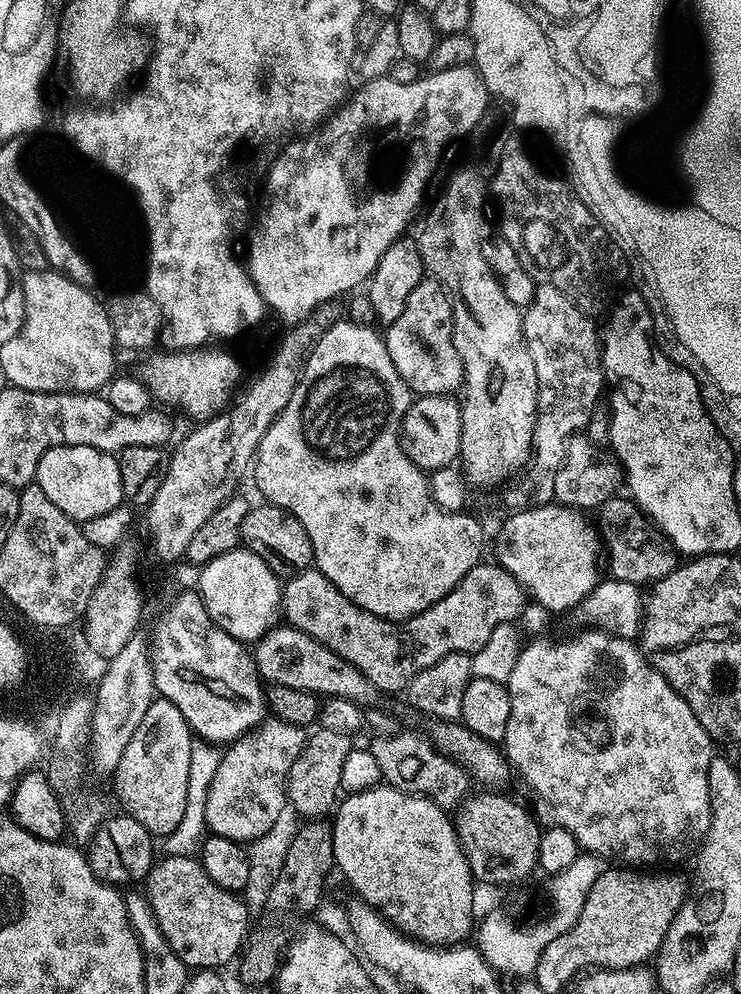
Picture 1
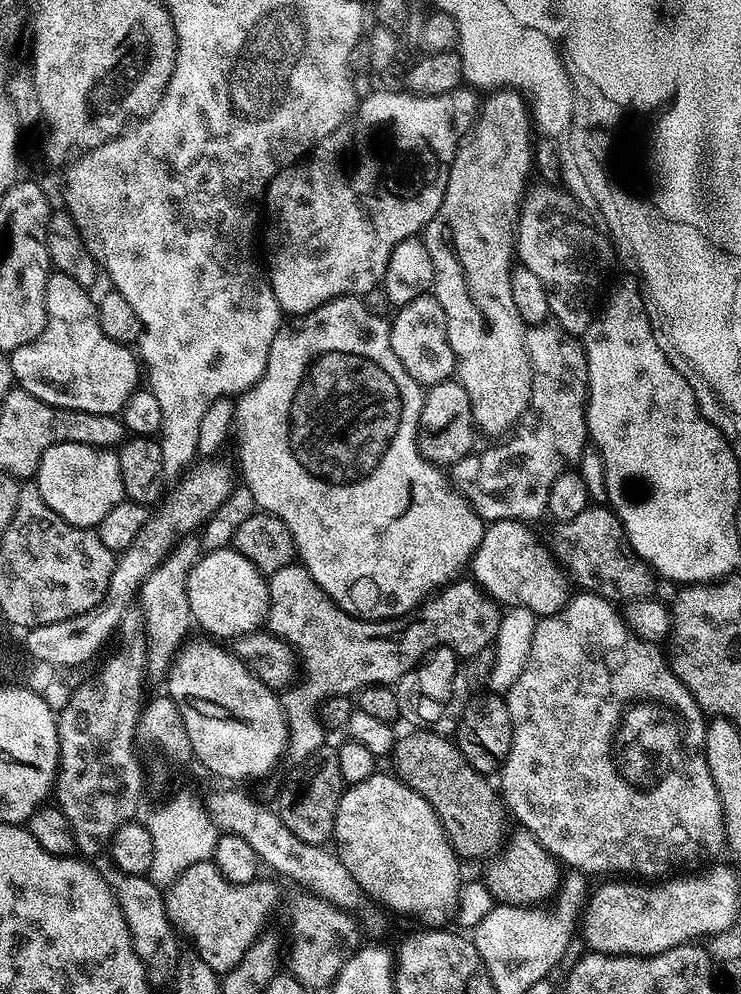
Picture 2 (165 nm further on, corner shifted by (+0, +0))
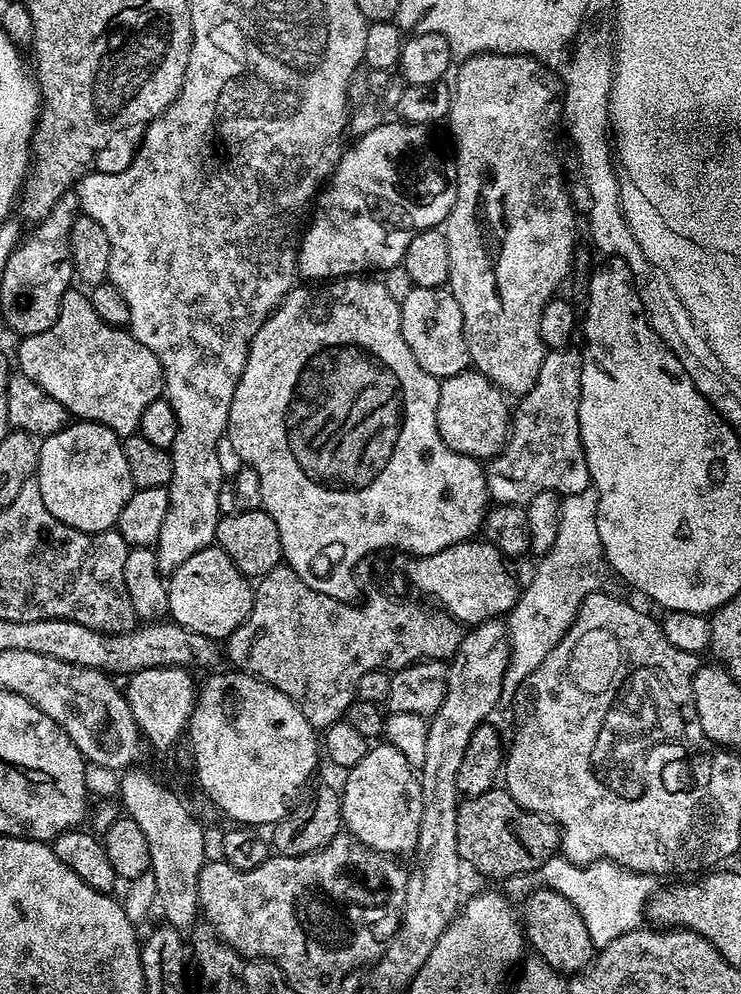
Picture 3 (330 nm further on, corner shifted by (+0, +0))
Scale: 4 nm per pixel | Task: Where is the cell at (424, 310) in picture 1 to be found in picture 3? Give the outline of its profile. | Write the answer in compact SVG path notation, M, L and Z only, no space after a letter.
M409 287L409 292L402 296L400 305L400 325L402 326L402 338L406 338L406 346L418 358L418 366L426 370L430 375L443 378L453 376L465 371L469 367L468 343L464 337L464 319L458 302L452 297L447 287L442 288L417 288Z

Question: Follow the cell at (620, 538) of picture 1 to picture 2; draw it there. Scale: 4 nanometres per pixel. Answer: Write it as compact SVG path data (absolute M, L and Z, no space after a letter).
M602 504L582 510L570 522L557 523L548 544L553 559L583 591L590 591L612 603L632 603L649 599L655 592L655 573L631 547L623 535L623 528L616 513Z

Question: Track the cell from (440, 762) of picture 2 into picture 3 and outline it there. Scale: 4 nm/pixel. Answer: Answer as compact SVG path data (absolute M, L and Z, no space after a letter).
M497 786L487 791L486 794L467 797L459 803L457 842L459 856L467 867L470 865L486 876L503 880L517 872L533 872L548 857L555 855L560 845L560 829L551 820L536 812L528 812L524 807L519 806L507 789Z

